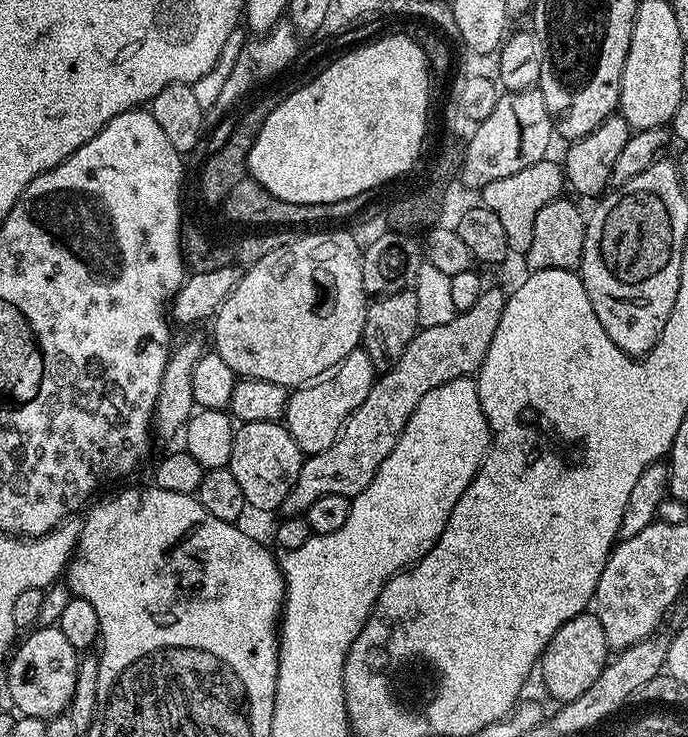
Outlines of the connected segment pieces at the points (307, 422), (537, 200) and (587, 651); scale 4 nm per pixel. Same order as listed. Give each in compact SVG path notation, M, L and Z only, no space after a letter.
M358 347L323 378L295 389L284 407L282 423L290 438L298 442L300 451L313 456L330 447L339 438L340 429L352 417L354 410L366 402L366 394L370 394L377 375L376 367L370 362L370 354L366 354L363 347Z
M545 158L530 165L526 170L519 171L518 174L488 183L486 186L488 192L480 192L481 205L498 214L502 226L505 227L509 253L527 255L533 238L534 218L542 207L563 193L561 190L564 190L565 186L561 163L552 161L552 158Z
M585 610L570 618L570 622L566 622L566 626L562 626L562 630L558 630L558 634L548 640L546 650L540 656L538 676L540 672L545 690L554 699L560 700L556 702L567 702L586 694L586 690L598 682L609 659L606 630L602 630L602 622L598 622L595 611Z

